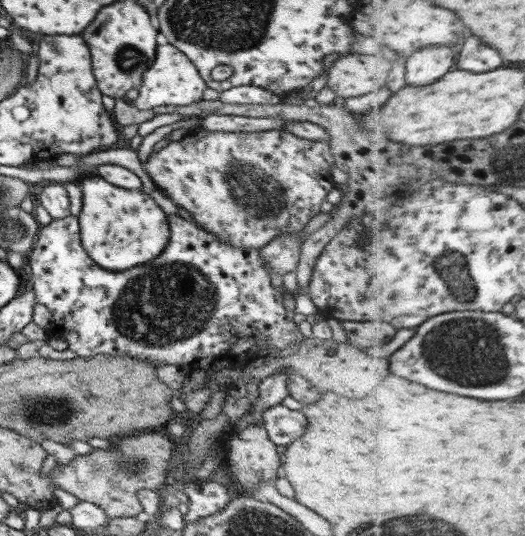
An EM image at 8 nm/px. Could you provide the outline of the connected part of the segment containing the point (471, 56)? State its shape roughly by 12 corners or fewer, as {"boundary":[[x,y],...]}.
{"boundary":[[471,37],[458,54],[459,70],[485,73],[505,63],[497,49]]}

